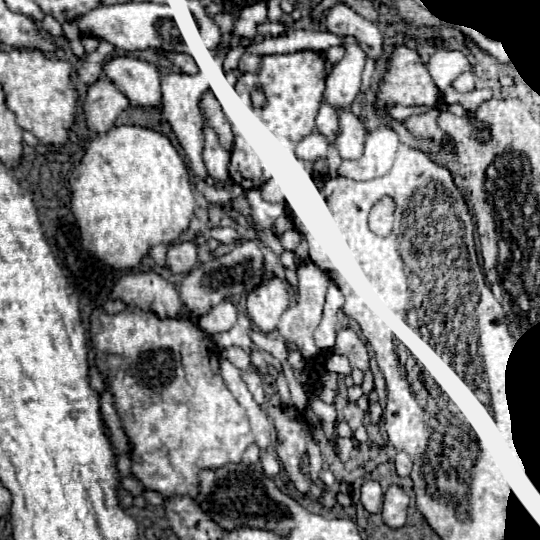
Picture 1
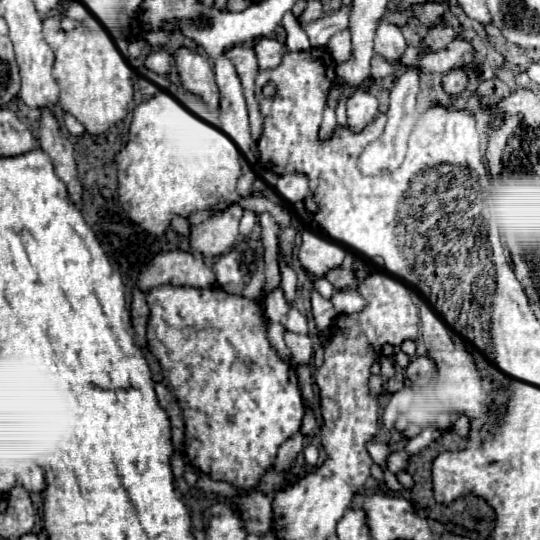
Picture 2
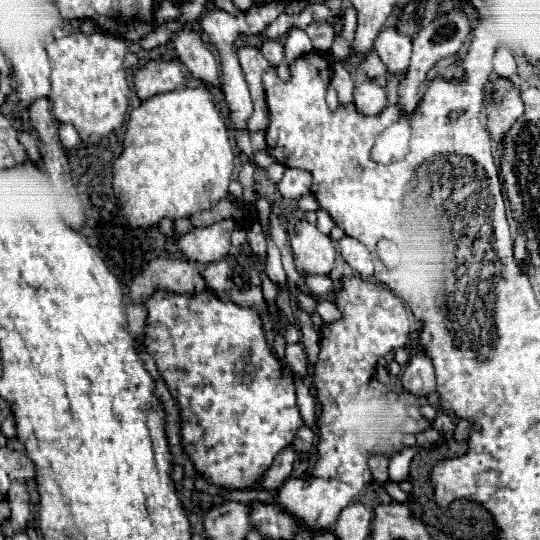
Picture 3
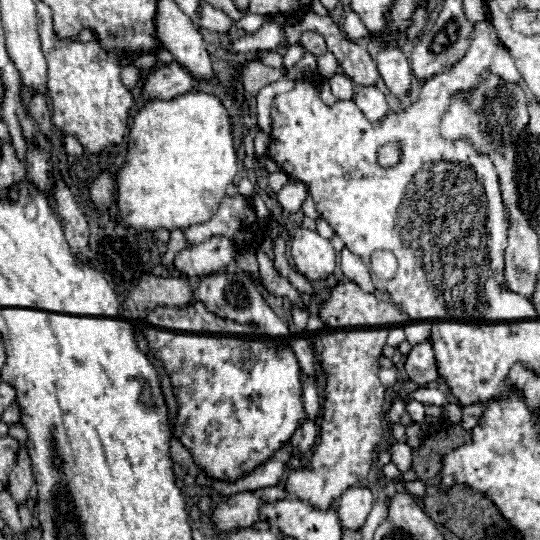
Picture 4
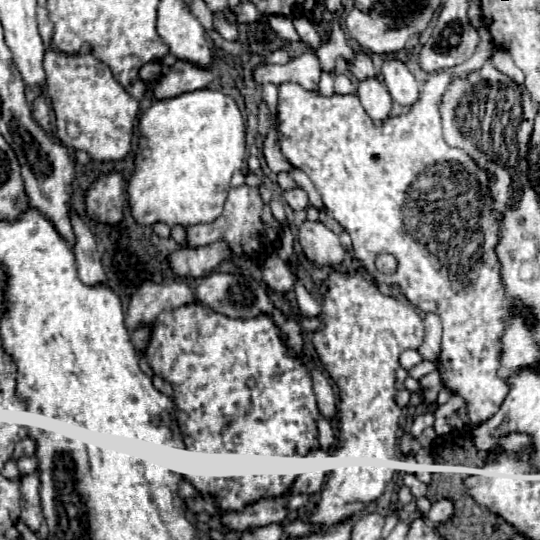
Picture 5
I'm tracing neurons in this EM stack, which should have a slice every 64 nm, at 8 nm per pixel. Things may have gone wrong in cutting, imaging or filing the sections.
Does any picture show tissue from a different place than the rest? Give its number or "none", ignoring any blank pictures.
none

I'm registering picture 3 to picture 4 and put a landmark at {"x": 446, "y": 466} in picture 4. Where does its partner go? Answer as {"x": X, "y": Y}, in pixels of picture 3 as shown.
{"x": 446, "y": 476}

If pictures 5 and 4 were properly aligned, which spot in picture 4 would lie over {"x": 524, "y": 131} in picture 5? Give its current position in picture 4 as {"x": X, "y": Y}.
{"x": 521, "y": 130}

